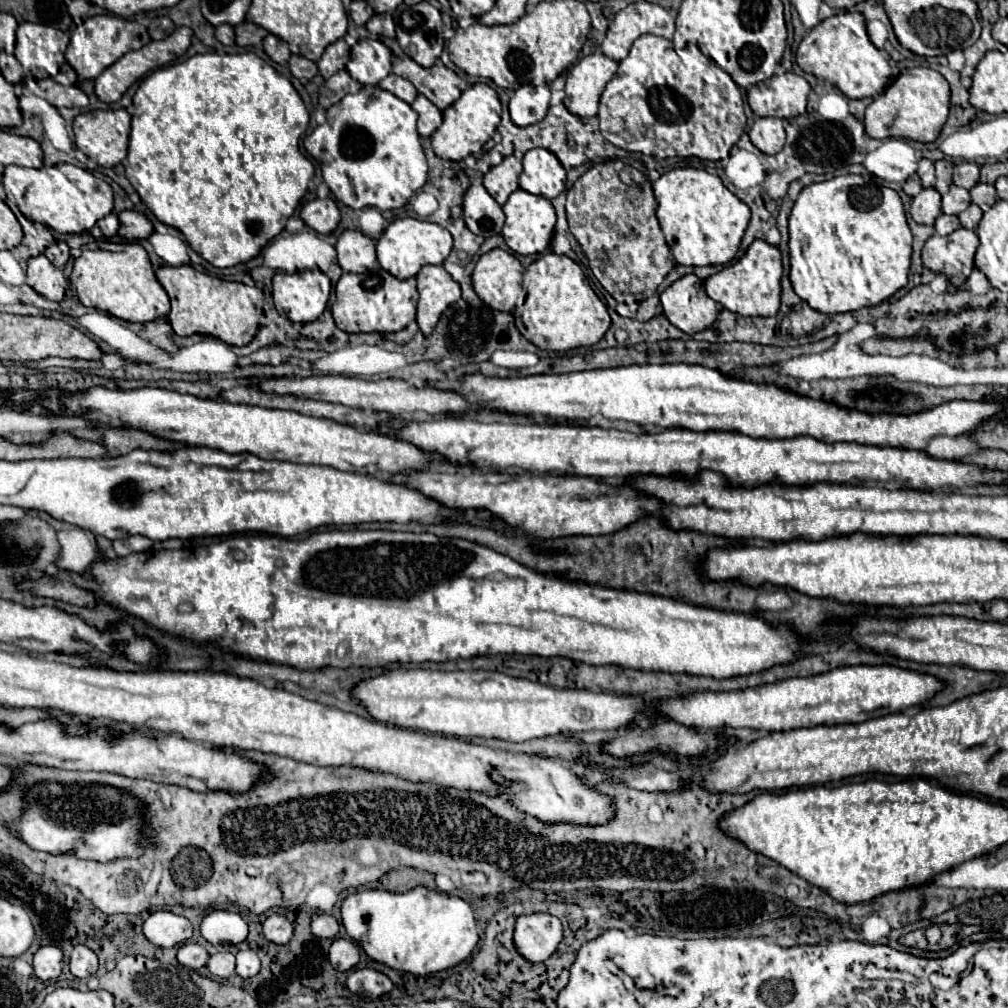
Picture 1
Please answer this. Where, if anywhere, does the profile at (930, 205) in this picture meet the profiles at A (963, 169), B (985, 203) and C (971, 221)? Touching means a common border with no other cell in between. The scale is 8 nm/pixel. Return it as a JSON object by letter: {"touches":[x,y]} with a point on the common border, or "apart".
{"A":"apart","B":"apart","C":"apart"}

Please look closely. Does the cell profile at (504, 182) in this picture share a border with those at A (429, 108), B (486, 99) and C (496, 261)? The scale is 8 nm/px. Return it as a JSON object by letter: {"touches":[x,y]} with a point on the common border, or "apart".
{"A":"apart","B":"apart","C":"apart"}

